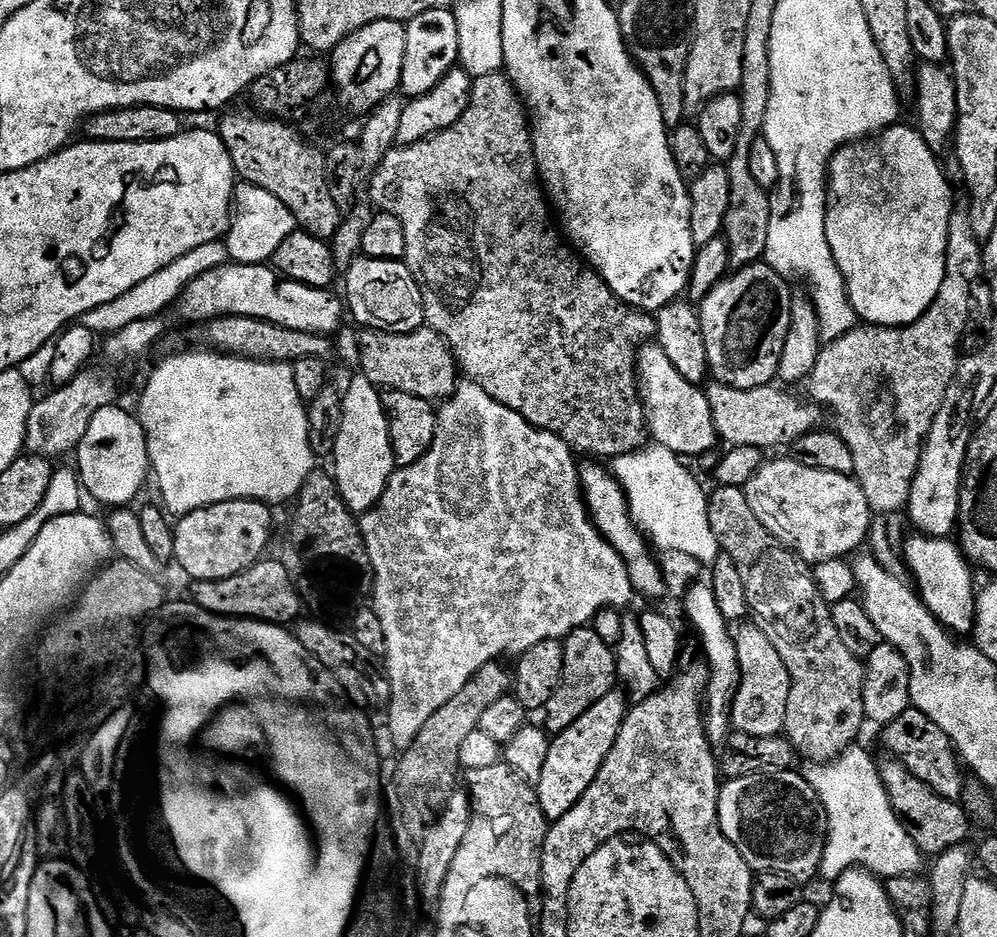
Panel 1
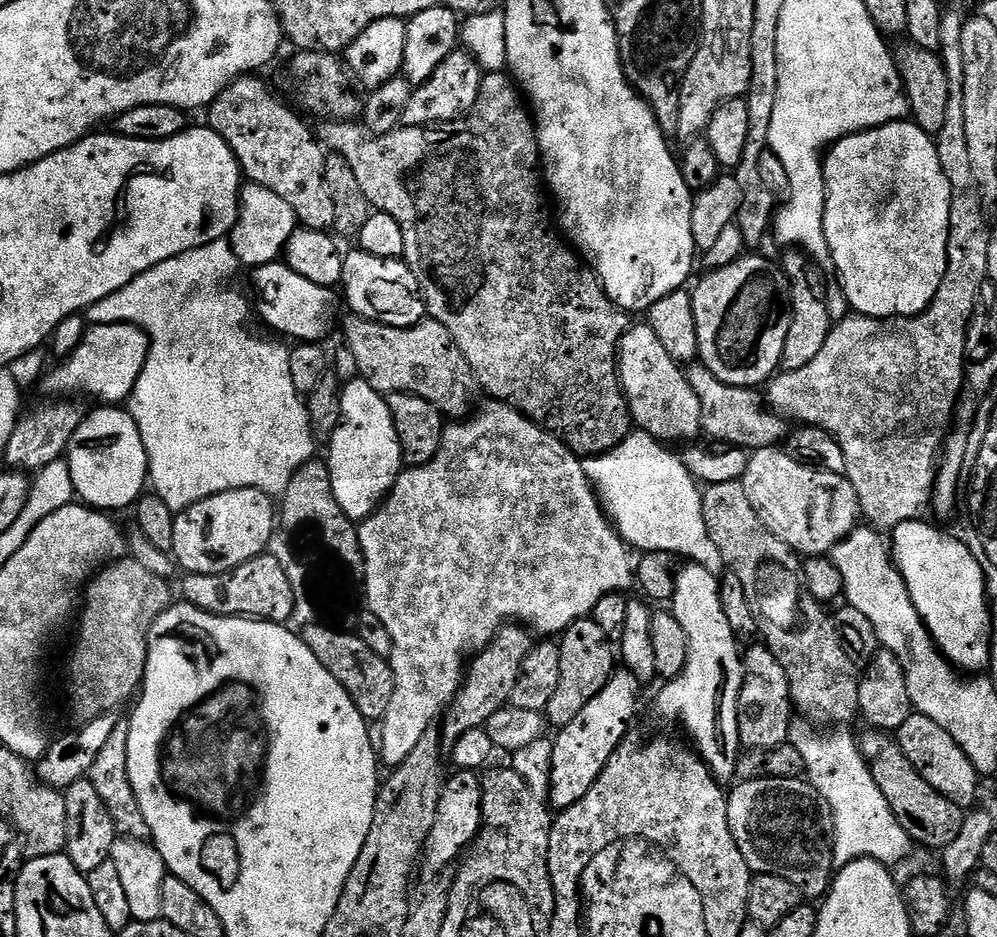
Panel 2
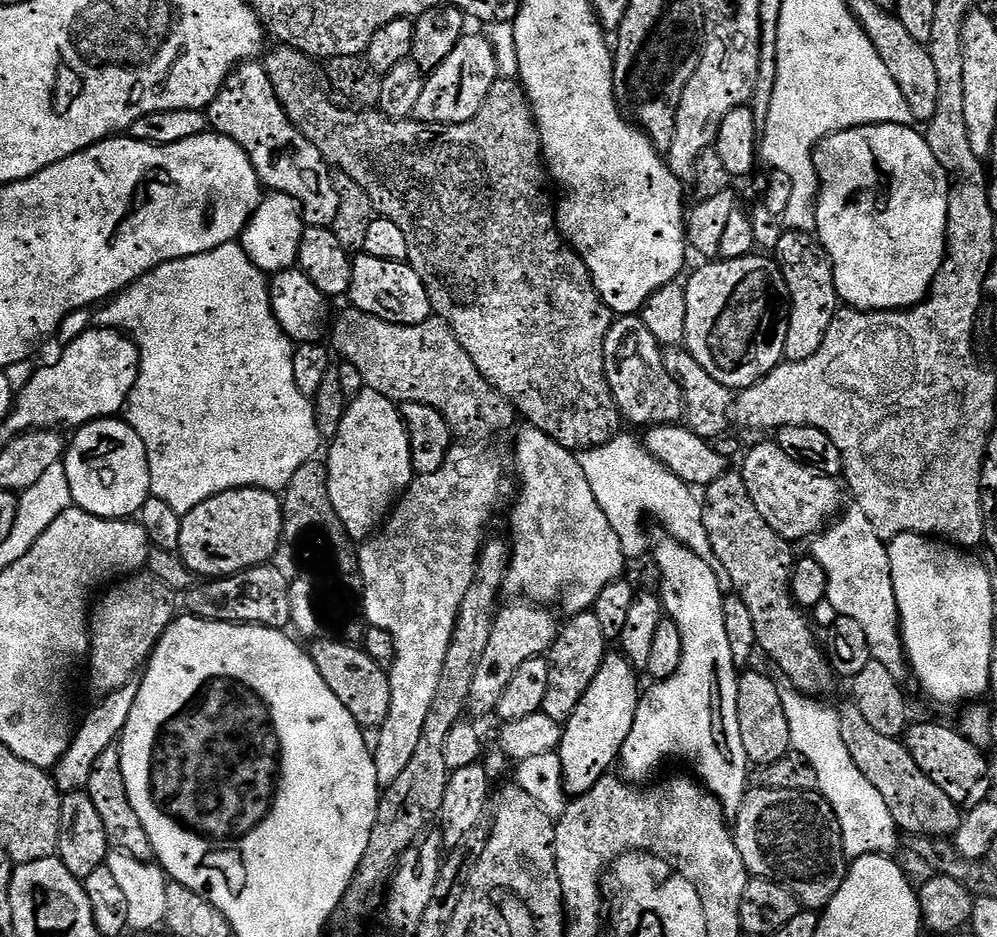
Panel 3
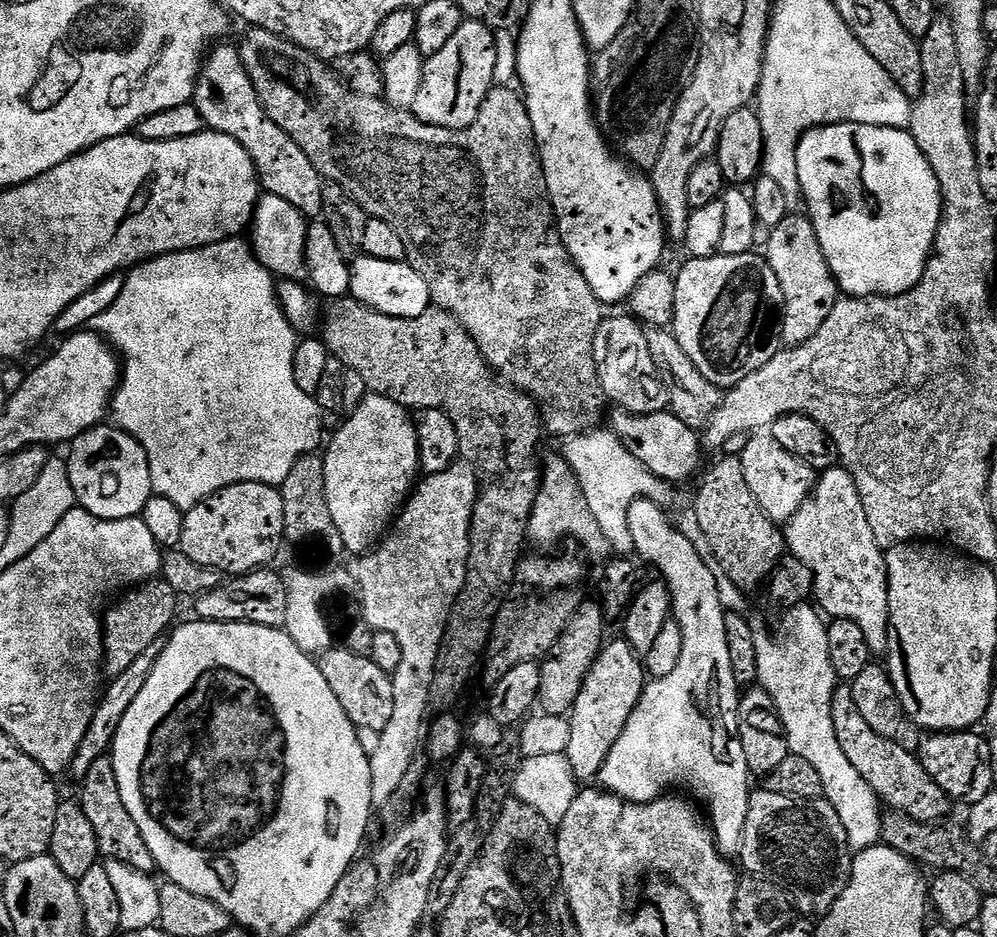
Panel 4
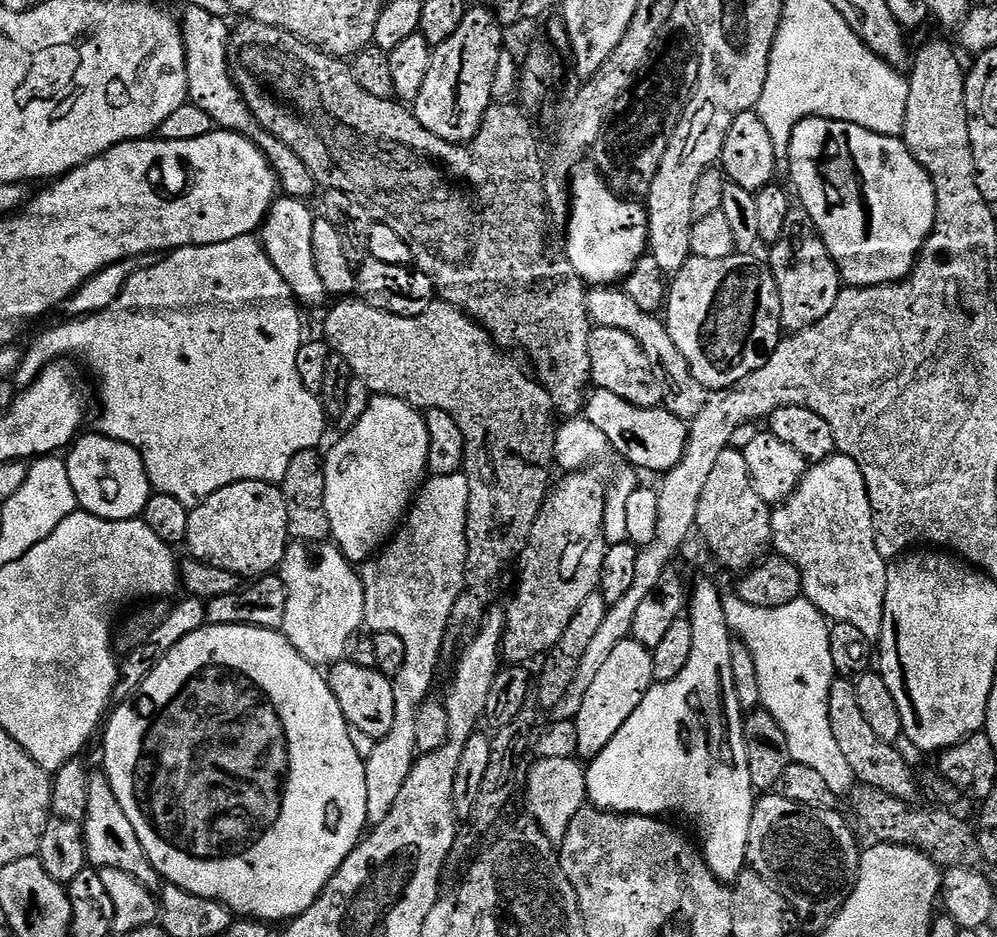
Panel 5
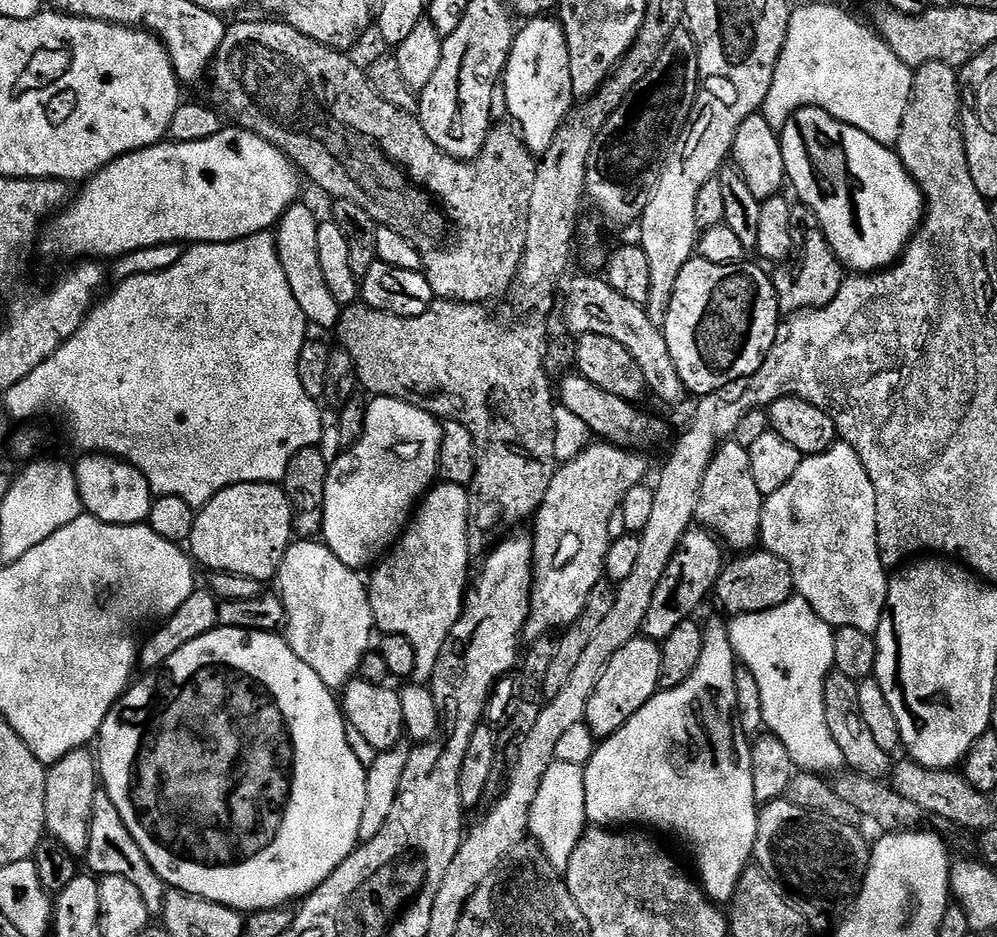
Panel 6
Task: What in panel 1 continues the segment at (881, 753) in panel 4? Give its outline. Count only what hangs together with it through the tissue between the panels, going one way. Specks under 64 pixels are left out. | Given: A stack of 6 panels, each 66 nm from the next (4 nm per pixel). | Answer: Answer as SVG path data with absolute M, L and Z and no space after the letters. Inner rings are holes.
M881 759L878 764L882 786L886 790L890 806L896 812L896 817L903 822L908 836L914 838L921 853L928 855L929 852L929 857L935 858L941 852L961 847L965 843L964 839L967 838L970 827L963 803L942 798L942 794L938 794L914 774L910 774L910 770L906 770L906 766L902 766L900 760L887 759L884 761Z

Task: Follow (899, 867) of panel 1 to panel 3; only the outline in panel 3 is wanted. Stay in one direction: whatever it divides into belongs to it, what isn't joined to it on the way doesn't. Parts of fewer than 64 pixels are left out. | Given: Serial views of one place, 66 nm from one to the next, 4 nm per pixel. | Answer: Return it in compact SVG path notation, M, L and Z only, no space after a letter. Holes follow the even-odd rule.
M788 686L780 693L782 706L786 714L786 722L790 726L792 747L818 774L816 787L820 795L830 803L842 830L844 855L849 861L859 856L883 856L895 853L902 833L896 827L894 818L886 806L886 798L878 794L878 790L868 781L866 774L858 770L854 758L850 758L850 750L846 750L846 742L842 742L842 726L840 714L835 707L823 704L820 698L804 695Z

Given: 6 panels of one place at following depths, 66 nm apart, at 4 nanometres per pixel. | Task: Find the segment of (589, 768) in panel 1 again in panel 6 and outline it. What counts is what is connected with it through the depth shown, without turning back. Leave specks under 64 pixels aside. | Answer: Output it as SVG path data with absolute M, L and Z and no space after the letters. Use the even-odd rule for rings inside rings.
M641 634L635 636L614 658L610 658L610 666L598 678L598 686L594 694L590 694L590 702L586 706L584 723L588 725L593 736L603 738L613 736L650 698L655 696L660 688L660 675L662 674L662 654L660 644L657 641L649 640L647 636Z

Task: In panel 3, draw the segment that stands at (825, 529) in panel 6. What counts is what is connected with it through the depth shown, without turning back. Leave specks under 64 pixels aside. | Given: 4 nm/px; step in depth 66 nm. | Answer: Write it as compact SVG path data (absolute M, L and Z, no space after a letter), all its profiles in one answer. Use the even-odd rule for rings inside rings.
M849 507L849 512L841 511L811 541L810 554L826 570L828 579L827 607L833 608L836 616L854 618L870 642L873 657L883 658L887 668L899 669L902 664L902 644L900 639L900 615L892 571L888 557L888 545L874 534L870 518L862 514L858 507Z

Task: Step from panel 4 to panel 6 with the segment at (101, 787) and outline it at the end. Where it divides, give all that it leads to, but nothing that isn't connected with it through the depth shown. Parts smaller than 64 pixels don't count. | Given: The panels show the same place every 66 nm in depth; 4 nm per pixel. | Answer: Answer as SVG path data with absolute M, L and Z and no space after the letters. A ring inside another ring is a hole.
M97 790L94 794L94 814L90 822L87 860L89 873L95 874L97 877L126 878L126 882L133 884L138 889L138 894L142 894L142 902L146 902L149 913L163 913L166 885L142 854L138 842L134 842L134 834L130 834L130 830L126 830L126 822L122 822L122 814L118 814L118 806L114 806L114 802L110 802L108 793L103 790Z

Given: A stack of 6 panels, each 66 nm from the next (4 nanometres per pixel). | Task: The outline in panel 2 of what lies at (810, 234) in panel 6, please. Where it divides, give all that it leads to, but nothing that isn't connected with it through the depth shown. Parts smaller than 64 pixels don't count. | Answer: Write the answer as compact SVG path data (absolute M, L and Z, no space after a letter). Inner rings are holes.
M788 250L782 263L784 277L790 285L790 302L792 303L792 317L790 331L786 334L786 346L782 346L780 368L785 372L802 370L814 362L816 355L826 346L826 338L832 333L834 317L828 309L829 285L824 285L821 265L817 264L807 252L803 250Z

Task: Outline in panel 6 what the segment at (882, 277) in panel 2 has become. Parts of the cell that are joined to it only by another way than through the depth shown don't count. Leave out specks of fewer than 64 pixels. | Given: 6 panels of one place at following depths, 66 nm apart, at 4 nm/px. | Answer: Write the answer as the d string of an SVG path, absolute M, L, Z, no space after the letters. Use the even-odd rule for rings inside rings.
M800 108L788 117L786 126L779 129L782 158L786 162L786 174L788 175L787 183L796 191L795 199L806 205L816 216L816 223L820 225L821 232L824 233L828 244L832 247L832 253L840 259L840 263L851 269L853 273L871 274L892 267L908 247L912 233L920 227L920 222L924 218L924 196L920 193L920 187L916 185L914 178L905 170L904 163L900 161L899 156L889 145L870 138L870 134L858 130L856 125L849 124L843 119L835 120L836 118L833 113L824 112L821 108Z

